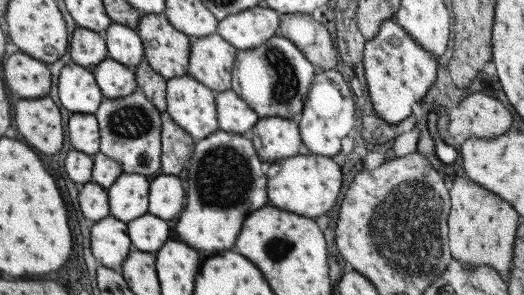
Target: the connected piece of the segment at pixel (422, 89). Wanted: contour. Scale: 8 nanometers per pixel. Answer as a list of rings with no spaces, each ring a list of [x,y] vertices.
[[[393,17],[384,19],[372,39],[363,48],[363,76],[367,96],[374,113],[386,123],[395,125],[410,114],[414,102],[418,102],[434,83],[436,59],[424,47],[420,47]]]

